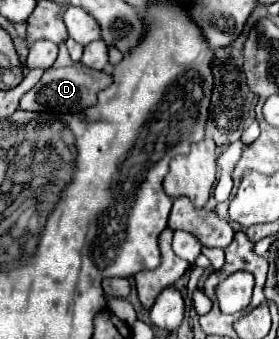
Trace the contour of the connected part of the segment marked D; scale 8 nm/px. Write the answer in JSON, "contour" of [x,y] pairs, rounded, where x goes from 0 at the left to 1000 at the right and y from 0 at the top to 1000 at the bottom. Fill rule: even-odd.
{"contour":[[[233,124],[211,133],[211,171],[197,189],[161,206],[154,230],[75,289],[75,324],[111,324],[111,330],[168,330],[190,342],[219,336],[254,336],[254,330],[290,330],[312,313],[333,313],[348,301],[348,271],[376,265],[405,242],[398,218],[326,206],[297,195],[290,183],[254,183]]]}

